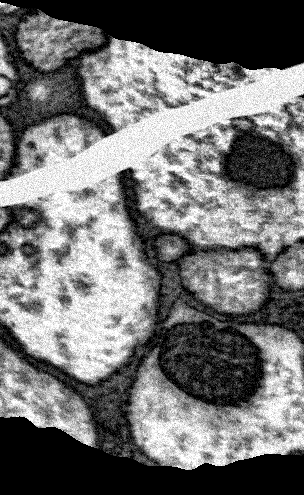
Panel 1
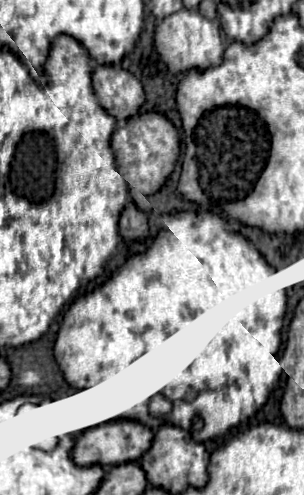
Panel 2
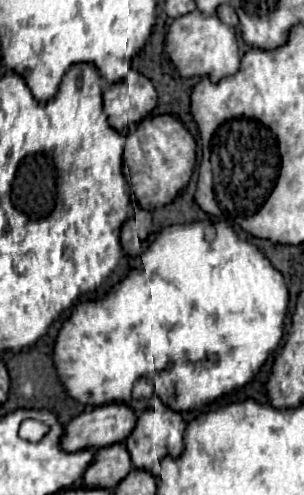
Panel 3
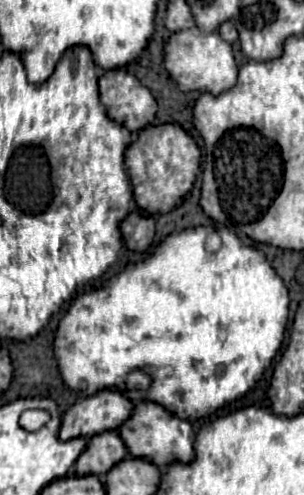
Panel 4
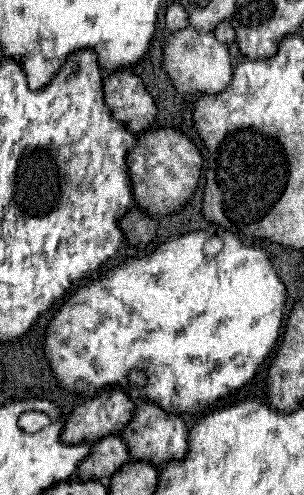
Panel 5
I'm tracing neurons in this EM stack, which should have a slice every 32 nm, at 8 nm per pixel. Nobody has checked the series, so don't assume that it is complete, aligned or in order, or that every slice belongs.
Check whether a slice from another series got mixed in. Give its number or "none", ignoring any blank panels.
none

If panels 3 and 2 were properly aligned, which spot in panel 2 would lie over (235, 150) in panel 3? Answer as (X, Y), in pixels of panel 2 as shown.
(221, 136)

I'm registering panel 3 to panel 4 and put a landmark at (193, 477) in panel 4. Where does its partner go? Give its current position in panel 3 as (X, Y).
(181, 469)

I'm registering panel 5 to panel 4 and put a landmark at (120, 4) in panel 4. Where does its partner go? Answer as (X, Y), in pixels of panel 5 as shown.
(125, 6)

